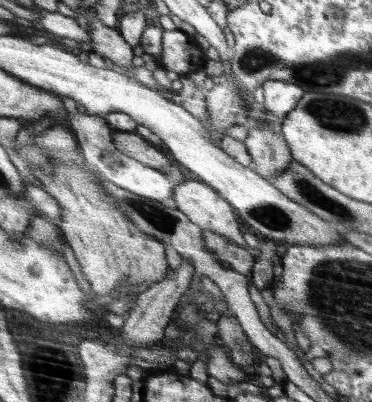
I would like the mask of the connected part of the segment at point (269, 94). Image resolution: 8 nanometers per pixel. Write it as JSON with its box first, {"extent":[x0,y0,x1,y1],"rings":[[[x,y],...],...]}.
{"extent":[263,80,305,121],"rings":[[[273,80],[263,85],[264,109],[283,121],[305,96],[305,90],[296,83]]]}

